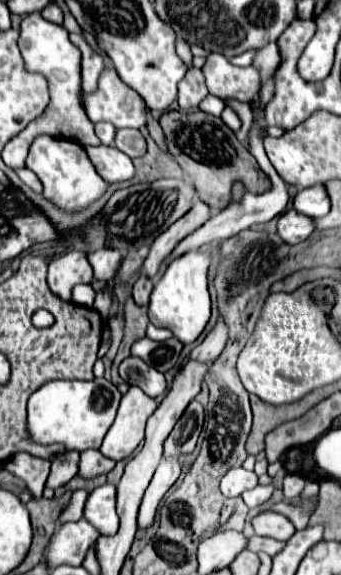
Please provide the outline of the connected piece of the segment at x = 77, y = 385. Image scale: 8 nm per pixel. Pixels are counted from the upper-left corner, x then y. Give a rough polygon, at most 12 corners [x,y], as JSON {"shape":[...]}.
{"shape":[[106,378],[52,380],[28,400],[34,442],[100,448],[120,404]]}

